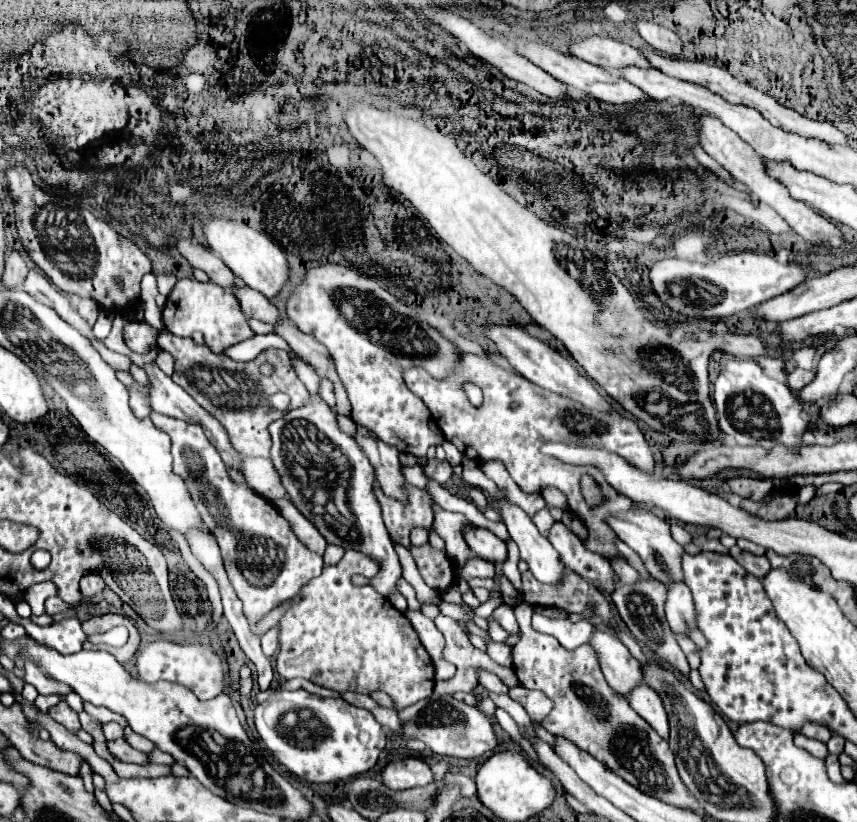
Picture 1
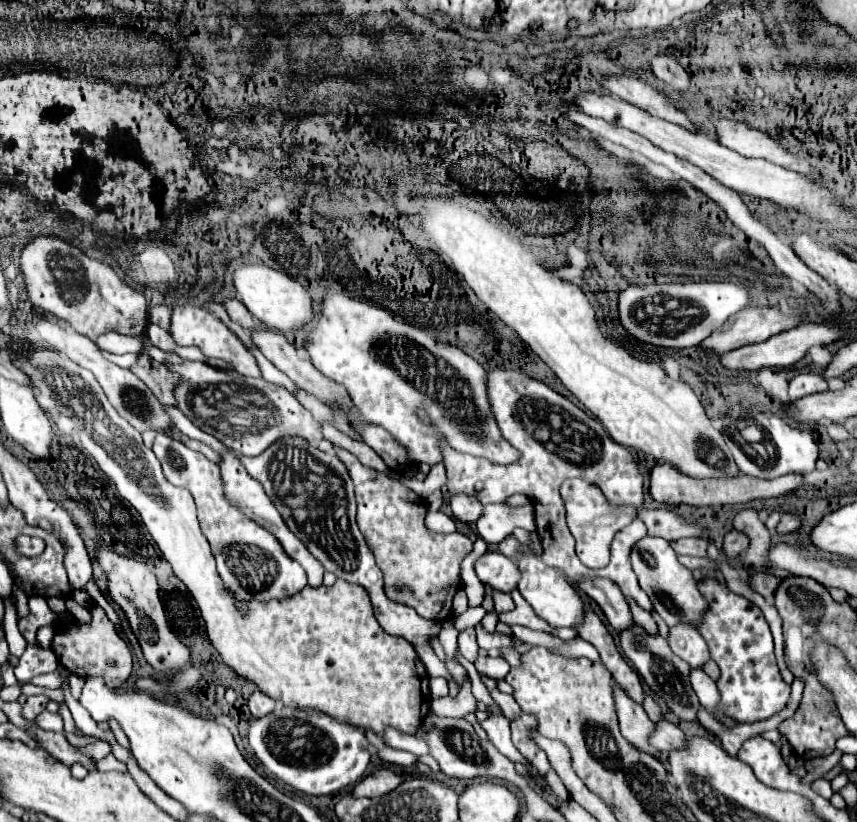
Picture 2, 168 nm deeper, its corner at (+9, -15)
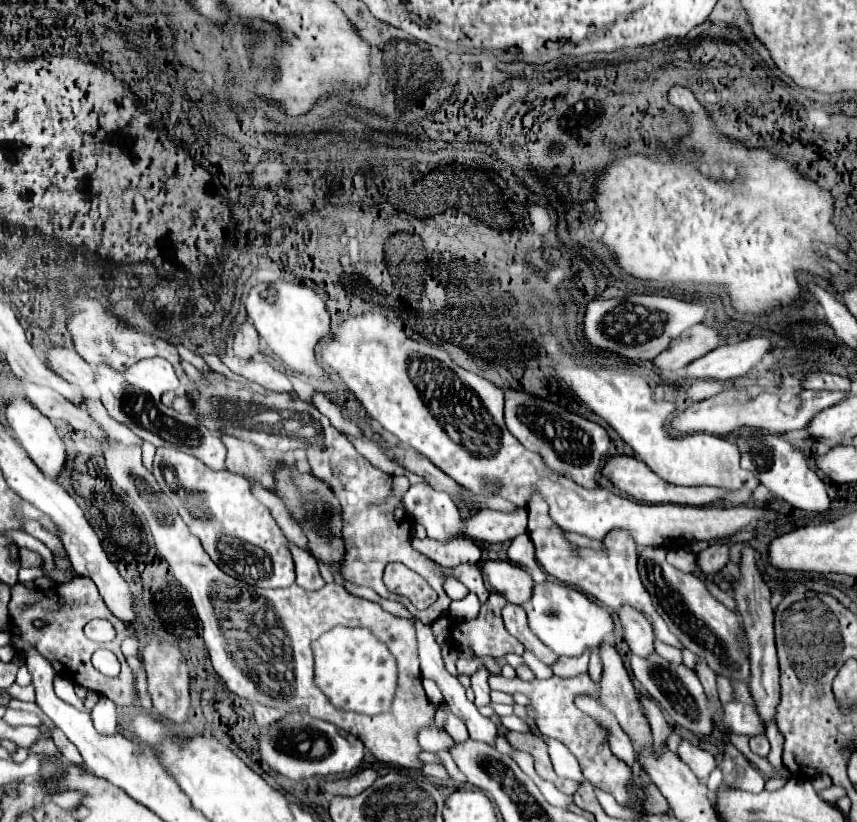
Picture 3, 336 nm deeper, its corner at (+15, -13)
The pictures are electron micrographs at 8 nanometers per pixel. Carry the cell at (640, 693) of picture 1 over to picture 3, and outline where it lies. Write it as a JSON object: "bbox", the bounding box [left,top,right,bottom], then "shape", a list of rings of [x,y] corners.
{"bbox":[679,741,717,781],"shape":[[[681,741],[681,745],[679,745],[679,757],[691,767],[691,771],[701,781],[707,781],[711,771],[717,767],[717,761],[715,761],[715,757],[709,751],[703,751],[703,749],[687,743],[687,741]]]}

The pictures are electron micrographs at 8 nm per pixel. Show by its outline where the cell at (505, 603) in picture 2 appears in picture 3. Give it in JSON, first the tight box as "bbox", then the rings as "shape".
{"bbox":[503,603,557,667],"shape":[[[507,603],[505,609],[503,609],[503,623],[505,623],[505,629],[517,637],[521,641],[521,645],[533,653],[539,661],[543,661],[545,665],[553,667],[557,663],[557,655],[543,643],[539,641],[539,637],[529,629],[529,623],[527,623],[527,613],[523,607],[519,605],[513,605],[513,603]]]}

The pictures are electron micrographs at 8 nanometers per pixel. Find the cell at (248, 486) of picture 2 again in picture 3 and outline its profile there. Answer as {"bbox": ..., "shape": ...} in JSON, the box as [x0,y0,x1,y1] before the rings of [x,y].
{"bbox":[289,543,325,591],"shape":[[[289,543],[289,549],[291,549],[293,559],[295,559],[297,585],[303,587],[305,591],[317,591],[317,589],[321,589],[325,585],[325,581],[319,575],[319,569],[317,569],[315,559],[307,551],[295,547],[293,543]]]}

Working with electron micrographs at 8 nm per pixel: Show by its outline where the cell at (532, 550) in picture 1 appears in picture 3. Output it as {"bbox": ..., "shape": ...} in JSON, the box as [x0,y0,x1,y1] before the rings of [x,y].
{"bbox":[523,581,615,657],"shape":[[[557,581],[535,585],[531,601],[523,607],[533,633],[559,657],[581,657],[585,651],[597,653],[601,643],[611,641],[613,637],[615,623],[611,613],[569,585],[561,585]]]}

